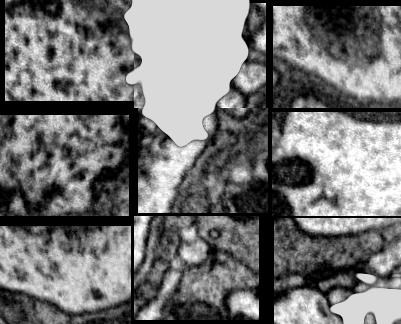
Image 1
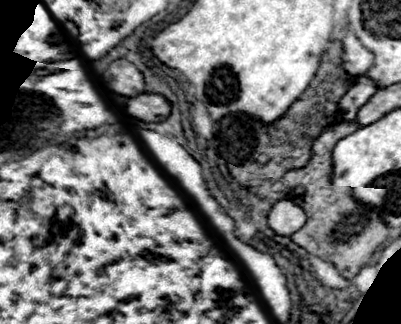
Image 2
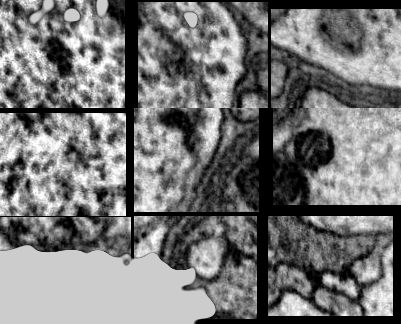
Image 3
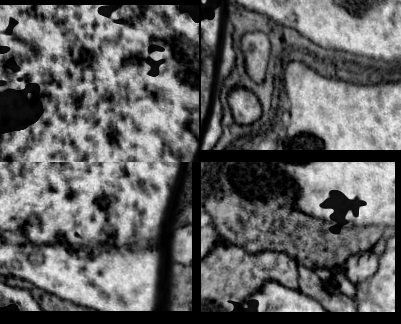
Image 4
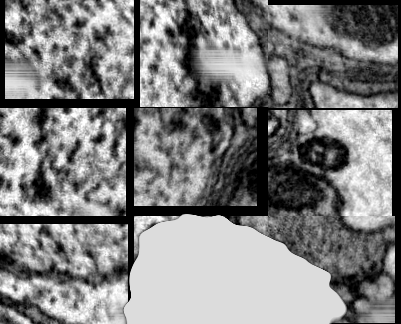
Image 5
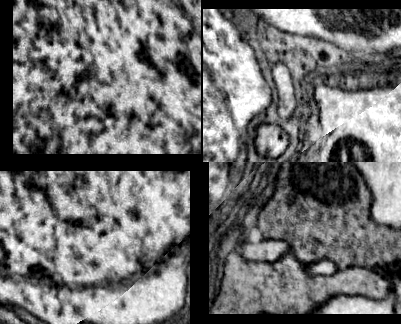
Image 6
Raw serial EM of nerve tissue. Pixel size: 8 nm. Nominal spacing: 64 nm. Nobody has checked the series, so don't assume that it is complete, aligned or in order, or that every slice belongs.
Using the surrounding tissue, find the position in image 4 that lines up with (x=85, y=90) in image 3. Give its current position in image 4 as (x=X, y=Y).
(x=104, y=90)

